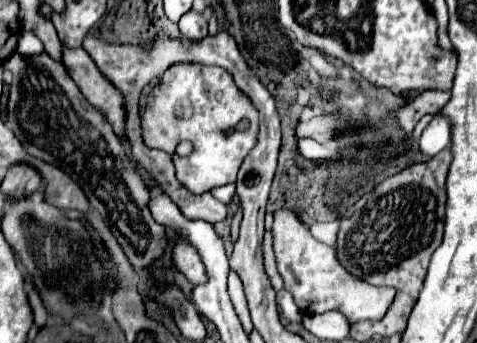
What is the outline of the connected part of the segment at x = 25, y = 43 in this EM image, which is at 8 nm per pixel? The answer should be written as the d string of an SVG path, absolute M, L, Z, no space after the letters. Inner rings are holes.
M22 32L22 38L18 42L18 52L38 56L38 52L44 52L44 46L32 32Z

